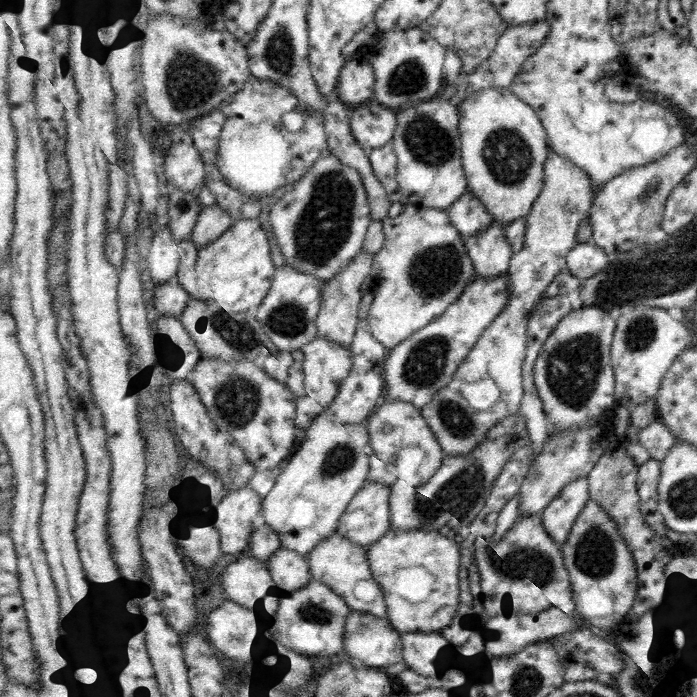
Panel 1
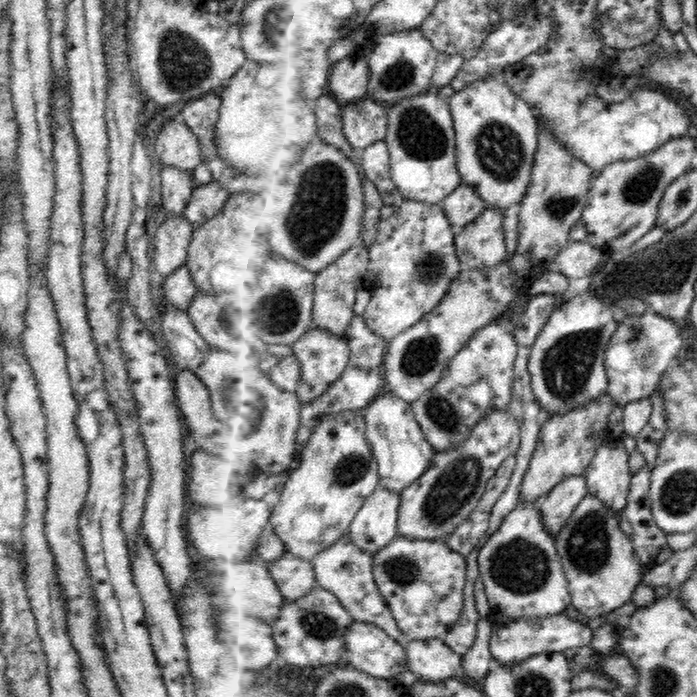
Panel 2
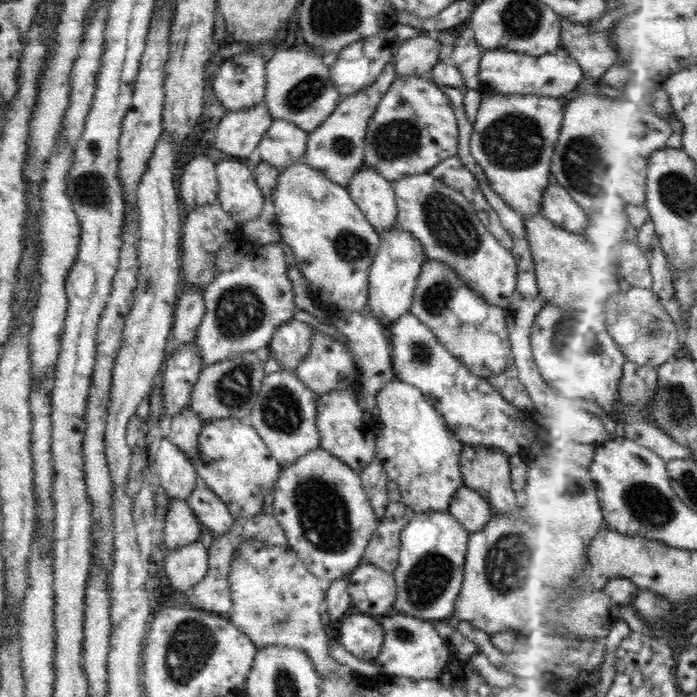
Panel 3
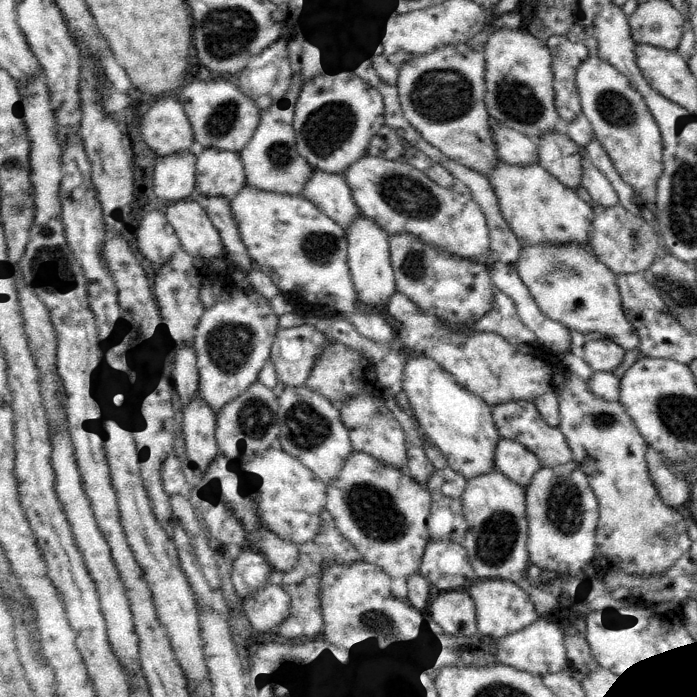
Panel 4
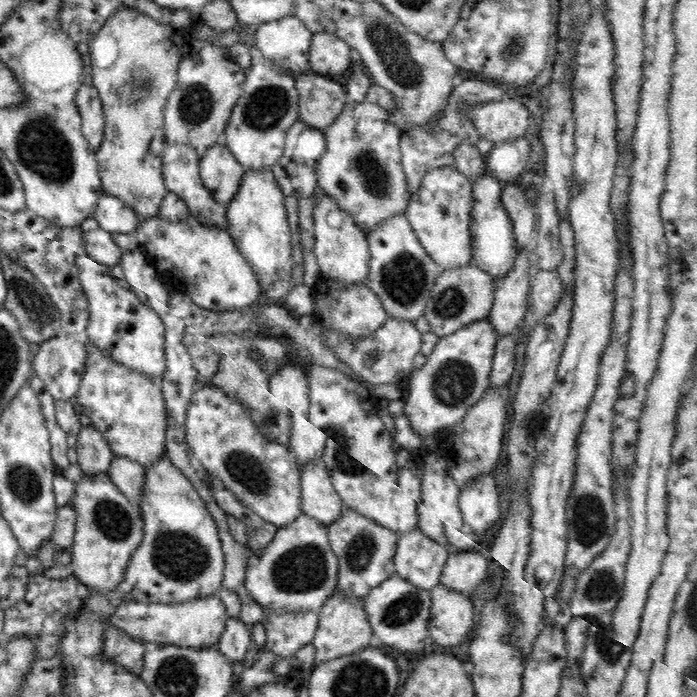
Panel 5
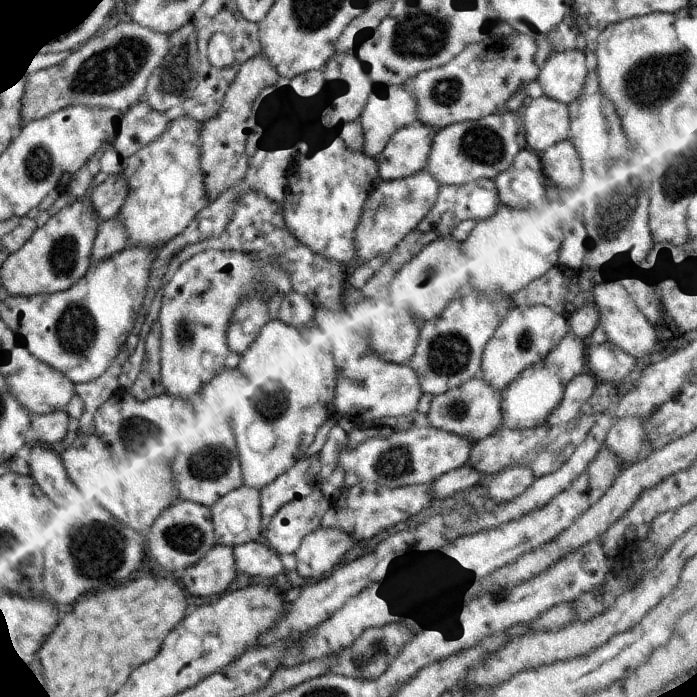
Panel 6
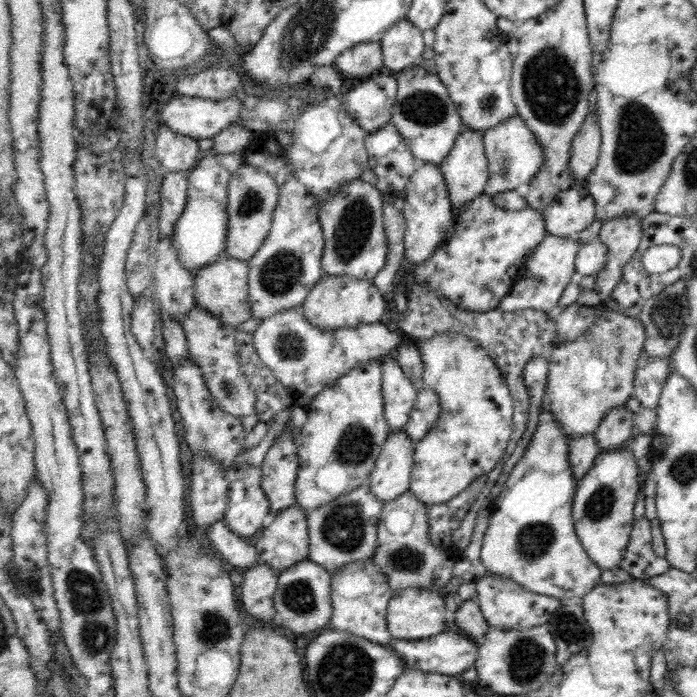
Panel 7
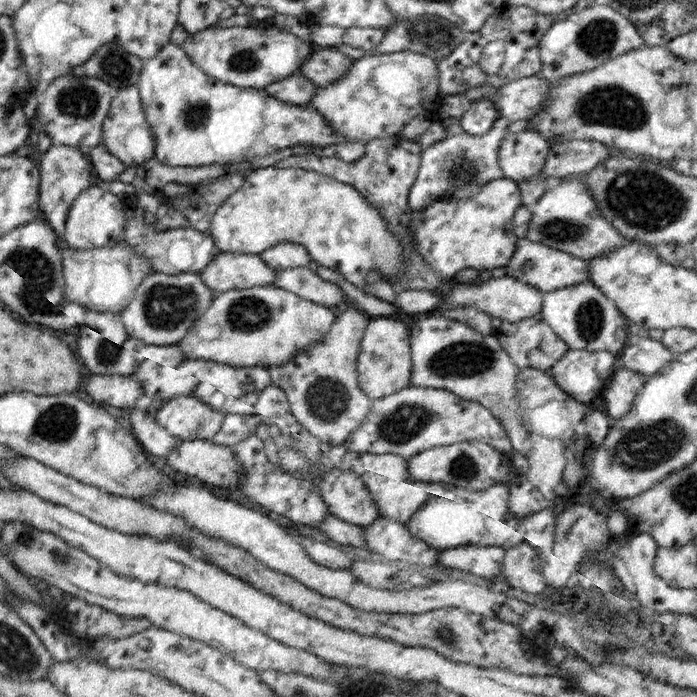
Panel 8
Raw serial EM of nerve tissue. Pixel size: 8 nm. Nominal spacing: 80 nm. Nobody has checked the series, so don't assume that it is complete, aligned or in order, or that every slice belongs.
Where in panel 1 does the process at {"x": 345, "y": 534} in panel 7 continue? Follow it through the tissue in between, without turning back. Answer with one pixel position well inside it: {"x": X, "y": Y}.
{"x": 337, "y": 563}

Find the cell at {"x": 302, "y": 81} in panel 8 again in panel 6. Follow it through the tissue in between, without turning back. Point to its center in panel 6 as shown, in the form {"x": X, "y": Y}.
{"x": 110, "y": 239}

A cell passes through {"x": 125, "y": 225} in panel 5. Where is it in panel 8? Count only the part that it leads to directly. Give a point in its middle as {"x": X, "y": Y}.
{"x": 520, "y": 156}

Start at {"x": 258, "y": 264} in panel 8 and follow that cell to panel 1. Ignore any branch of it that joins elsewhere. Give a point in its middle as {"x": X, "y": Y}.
{"x": 365, "y": 519}

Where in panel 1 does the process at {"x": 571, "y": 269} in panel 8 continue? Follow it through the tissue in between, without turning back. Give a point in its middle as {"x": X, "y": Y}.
{"x": 467, "y": 216}

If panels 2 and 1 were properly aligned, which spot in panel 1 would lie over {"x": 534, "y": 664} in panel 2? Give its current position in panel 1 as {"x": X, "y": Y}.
{"x": 528, "y": 650}

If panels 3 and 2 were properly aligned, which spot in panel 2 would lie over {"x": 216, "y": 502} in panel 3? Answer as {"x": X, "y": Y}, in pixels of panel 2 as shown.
{"x": 212, "y": 202}

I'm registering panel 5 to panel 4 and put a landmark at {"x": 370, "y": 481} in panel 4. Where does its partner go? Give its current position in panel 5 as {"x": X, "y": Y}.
{"x": 364, "y": 210}

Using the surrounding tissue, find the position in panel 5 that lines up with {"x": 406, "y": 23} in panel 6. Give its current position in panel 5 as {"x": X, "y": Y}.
{"x": 120, "y": 89}

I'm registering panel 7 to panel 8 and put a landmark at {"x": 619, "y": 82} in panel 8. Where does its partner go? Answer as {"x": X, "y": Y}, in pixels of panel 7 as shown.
{"x": 663, "y": 130}

